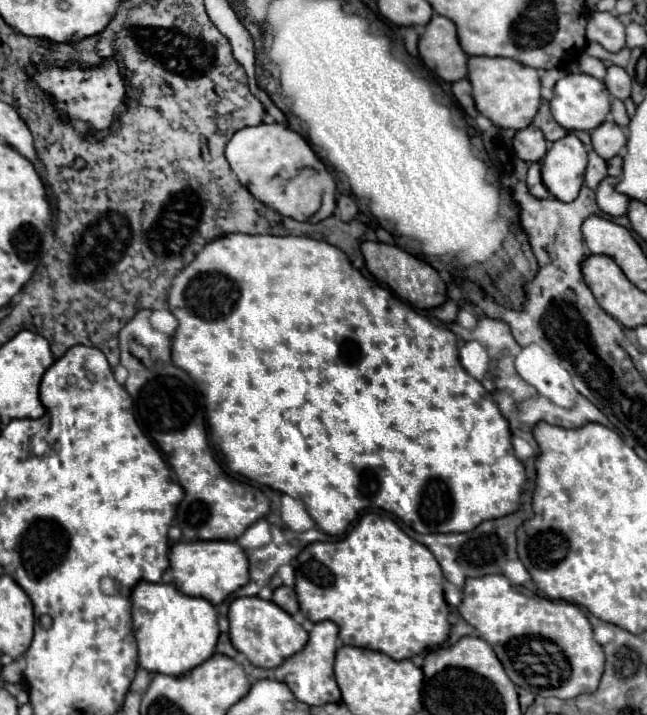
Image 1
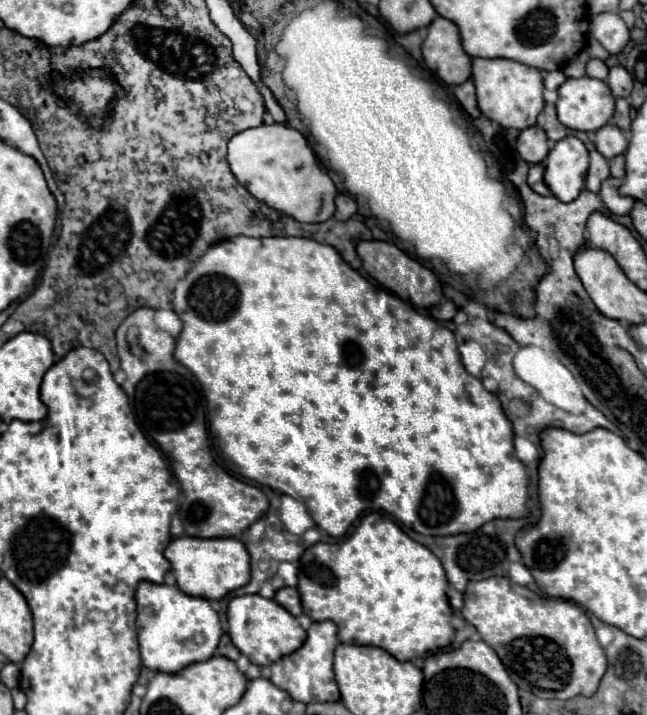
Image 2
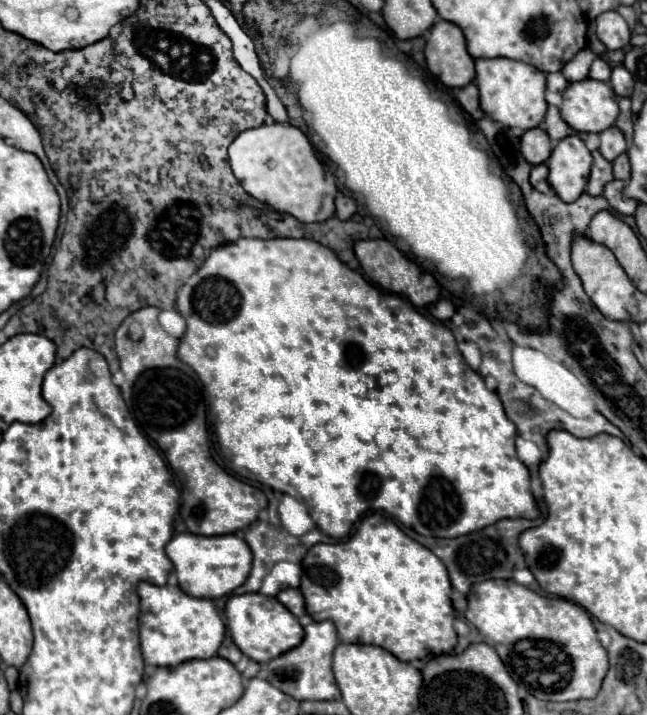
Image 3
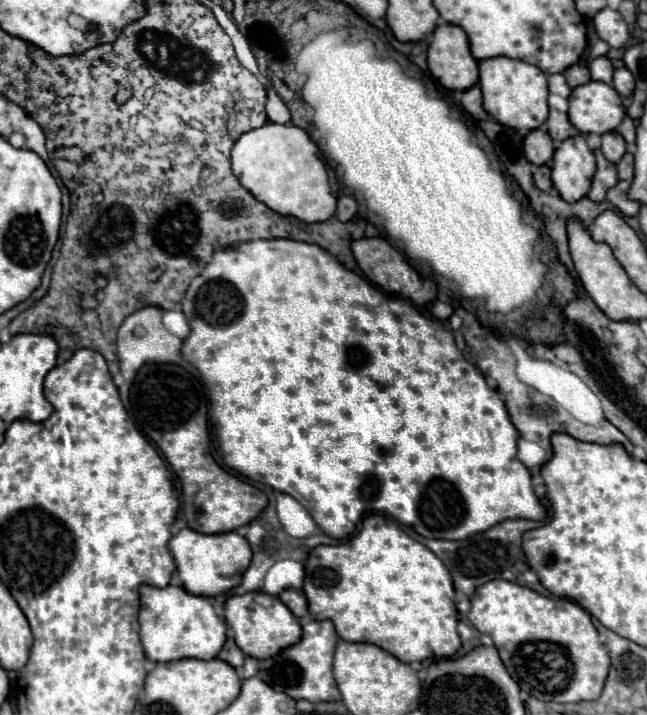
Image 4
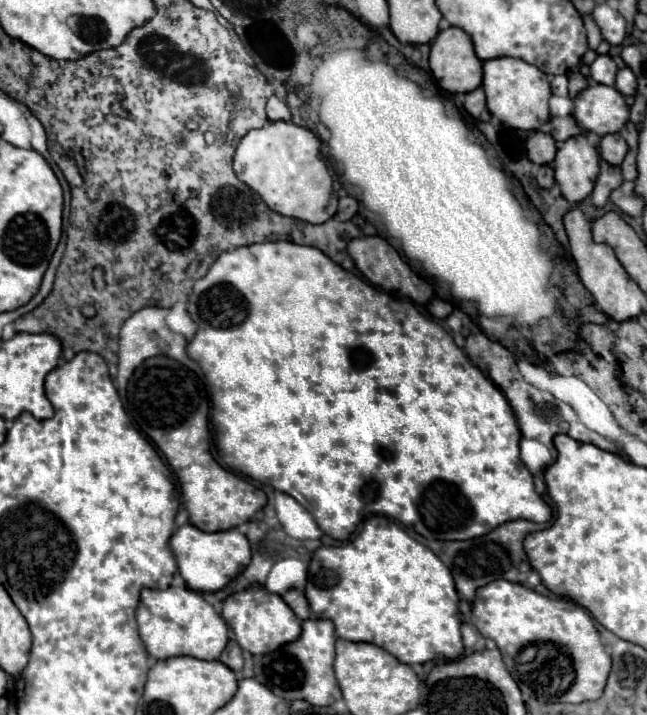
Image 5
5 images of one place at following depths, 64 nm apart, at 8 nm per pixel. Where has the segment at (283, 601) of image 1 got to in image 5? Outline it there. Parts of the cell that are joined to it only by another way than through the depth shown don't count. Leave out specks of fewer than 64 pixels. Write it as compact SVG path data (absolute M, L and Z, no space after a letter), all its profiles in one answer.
M290 590L290 592L282 594L282 600L286 600L286 604L292 608L292 612L294 612L300 620L310 618L308 600L306 600L306 596L304 596L302 590Z

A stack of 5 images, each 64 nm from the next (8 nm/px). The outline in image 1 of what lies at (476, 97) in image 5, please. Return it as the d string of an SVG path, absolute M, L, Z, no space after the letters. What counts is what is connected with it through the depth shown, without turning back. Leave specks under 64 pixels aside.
M466 78L452 84L452 94L456 96L456 100L460 102L460 106L464 108L464 112L466 112L468 116L474 118L474 116L478 114L478 112L476 112L476 106L474 106L474 100L472 100L472 86L470 86L470 82L468 82Z

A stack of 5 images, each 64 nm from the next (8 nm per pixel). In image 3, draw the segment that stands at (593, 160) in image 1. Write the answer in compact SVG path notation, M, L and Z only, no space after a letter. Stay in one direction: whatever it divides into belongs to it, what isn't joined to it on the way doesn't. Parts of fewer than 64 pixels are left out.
M598 150L592 152L592 158L594 158L594 162L592 162L592 170L590 170L586 192L592 194L592 196L600 196L602 190L604 190L604 184L614 180L614 176L612 176L612 162L604 160Z

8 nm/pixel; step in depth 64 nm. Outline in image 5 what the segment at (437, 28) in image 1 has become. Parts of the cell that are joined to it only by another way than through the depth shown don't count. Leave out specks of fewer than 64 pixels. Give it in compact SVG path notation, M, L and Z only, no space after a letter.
M446 28L440 30L430 48L430 70L438 84L448 92L472 92L482 84L482 62L474 56L474 46L470 36L462 32L462 28Z

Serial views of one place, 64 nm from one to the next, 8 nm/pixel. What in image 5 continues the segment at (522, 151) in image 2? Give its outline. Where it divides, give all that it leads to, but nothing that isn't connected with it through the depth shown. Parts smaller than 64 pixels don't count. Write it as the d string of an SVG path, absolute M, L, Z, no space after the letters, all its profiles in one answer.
M534 132L526 140L526 152L534 164L550 164L556 156L556 142L546 132Z

